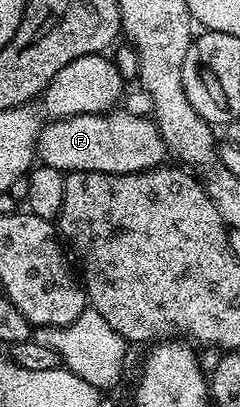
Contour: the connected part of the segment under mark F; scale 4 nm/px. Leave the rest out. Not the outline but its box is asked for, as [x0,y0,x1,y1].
[36,109,167,175]

